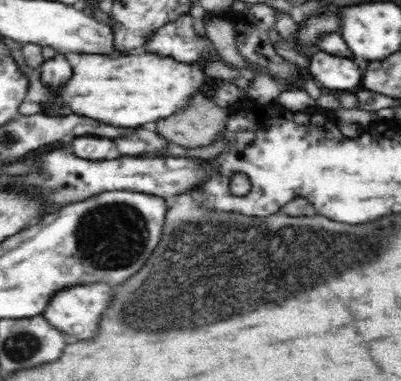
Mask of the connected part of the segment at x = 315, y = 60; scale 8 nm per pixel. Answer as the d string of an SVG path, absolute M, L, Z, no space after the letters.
M324 51L310 56L310 67L306 72L318 85L321 82L325 88L333 88L333 90L357 88L362 84L361 78L363 78L359 66L353 60L331 56Z

